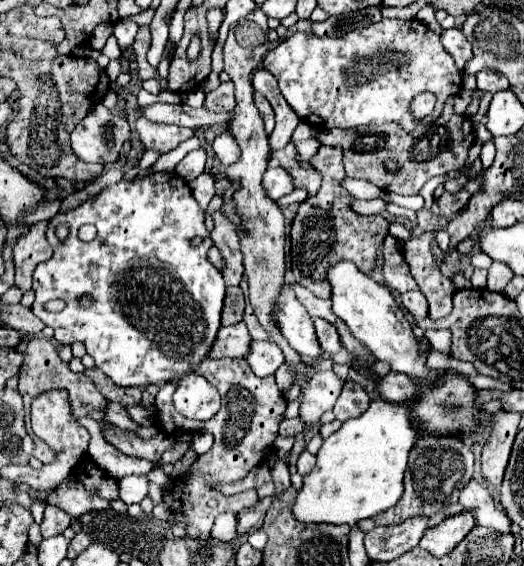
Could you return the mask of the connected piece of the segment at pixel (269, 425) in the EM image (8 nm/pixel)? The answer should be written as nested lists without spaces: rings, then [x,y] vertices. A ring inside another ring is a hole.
[[[221,358],[221,360],[203,360],[201,364],[195,366],[195,374],[205,376],[215,388],[219,390],[223,404],[219,414],[209,420],[209,422],[195,422],[187,420],[181,414],[177,414],[173,406],[173,392],[177,388],[177,382],[165,382],[159,388],[159,394],[155,396],[155,424],[161,432],[173,436],[177,432],[209,432],[215,438],[215,444],[211,452],[197,456],[197,460],[189,466],[187,474],[171,480],[171,490],[163,490],[163,502],[177,514],[181,522],[185,522],[185,530],[191,538],[203,536],[211,532],[213,520],[217,518],[217,512],[233,512],[239,514],[243,508],[251,508],[257,502],[257,492],[255,490],[245,490],[235,496],[223,496],[221,492],[215,492],[209,488],[209,482],[221,480],[221,482],[237,482],[247,472],[261,462],[265,462],[271,456],[273,442],[279,434],[279,424],[283,420],[283,412],[287,408],[287,400],[283,398],[281,390],[275,384],[273,376],[267,378],[257,378],[249,364],[243,358]],[[211,504],[213,508],[207,508]]]

